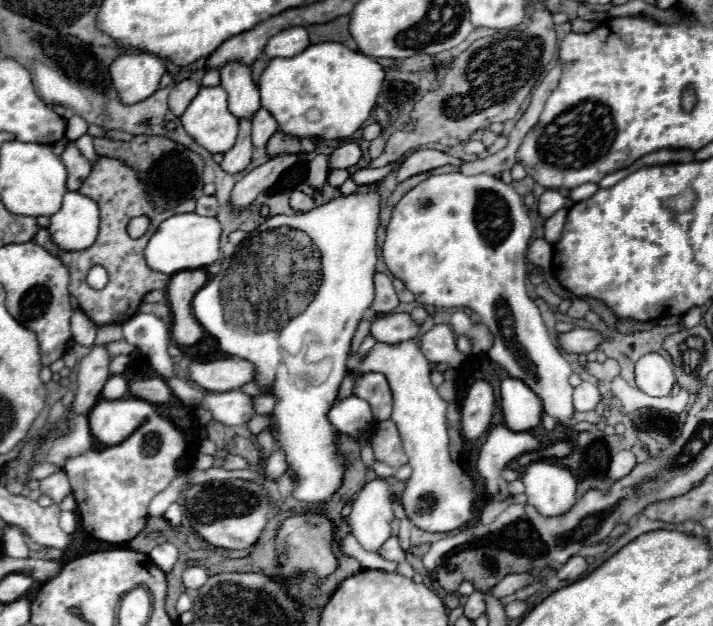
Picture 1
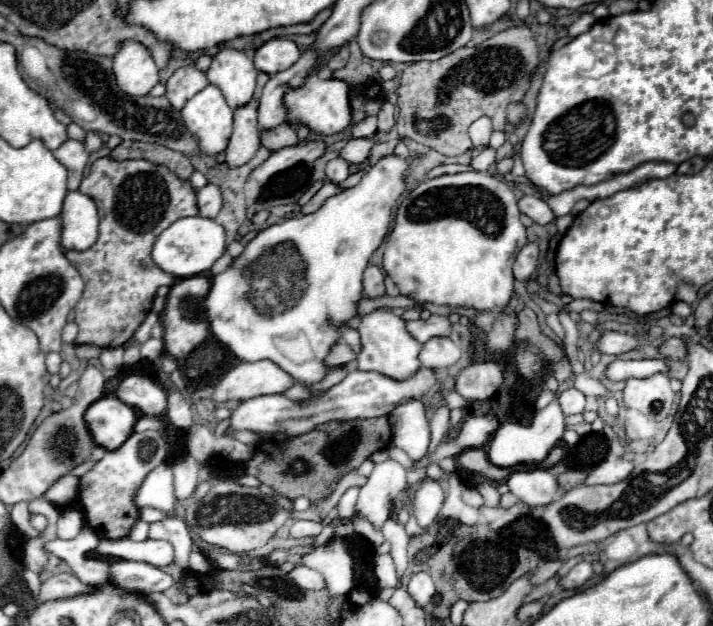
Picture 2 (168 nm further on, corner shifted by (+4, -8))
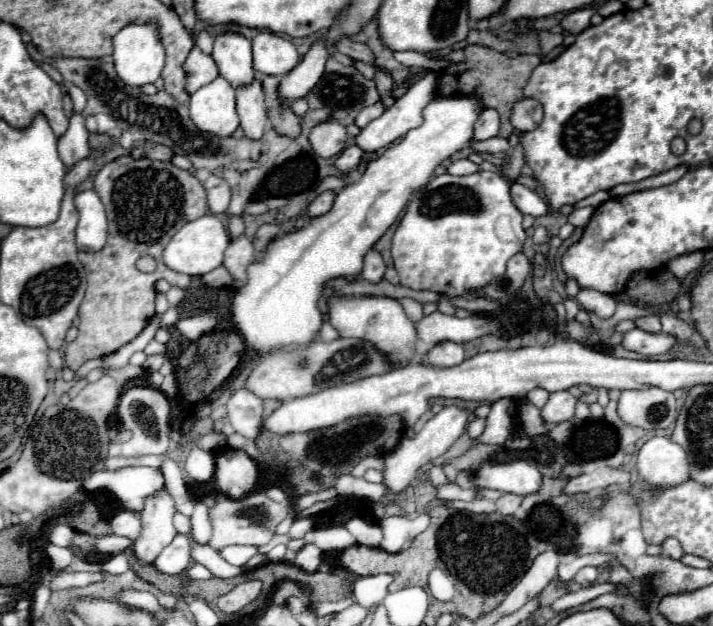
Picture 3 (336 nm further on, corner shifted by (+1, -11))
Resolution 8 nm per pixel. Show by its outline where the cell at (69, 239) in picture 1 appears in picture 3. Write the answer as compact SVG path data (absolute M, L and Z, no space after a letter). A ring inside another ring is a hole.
M81 191L73 199L79 211L77 223L77 249L79 251L99 251L107 239L107 217L105 207L95 191Z

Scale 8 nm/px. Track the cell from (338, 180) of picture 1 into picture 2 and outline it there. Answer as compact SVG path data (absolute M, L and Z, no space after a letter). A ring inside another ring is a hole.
M332 158L328 164L326 164L326 178L330 180L330 182L334 182L334 184L338 184L338 182L342 182L342 180L346 180L348 178L348 174L350 174L350 164L344 160L344 158Z

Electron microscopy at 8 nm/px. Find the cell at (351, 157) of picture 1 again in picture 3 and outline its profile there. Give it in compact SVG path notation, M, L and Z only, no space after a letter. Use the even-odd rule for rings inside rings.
M431 71L431 73L427 73L421 81L413 83L413 85L407 89L407 93L395 101L395 105L393 105L391 109L387 109L381 117L373 119L365 129L361 129L361 133L359 133L357 139L355 139L355 145L357 145L361 151L365 151L365 153L373 153L373 151L383 149L385 145L391 145L393 141L397 141L399 137L403 137L409 129L419 127L419 125L423 123L423 117L421 117L423 107L435 97L435 87L437 87L437 75L435 75L435 71Z

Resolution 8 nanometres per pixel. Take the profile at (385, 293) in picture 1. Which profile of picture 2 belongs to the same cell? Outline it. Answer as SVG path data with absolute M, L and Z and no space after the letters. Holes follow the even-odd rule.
M374 264L364 270L364 294L368 298L378 298L384 294L384 272Z

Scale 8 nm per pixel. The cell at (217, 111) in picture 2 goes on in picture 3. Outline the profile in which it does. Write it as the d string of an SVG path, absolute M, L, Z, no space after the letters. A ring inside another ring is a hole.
M217 77L191 95L189 117L195 127L205 133L231 137L239 127L239 117L235 113L235 89L223 77Z

